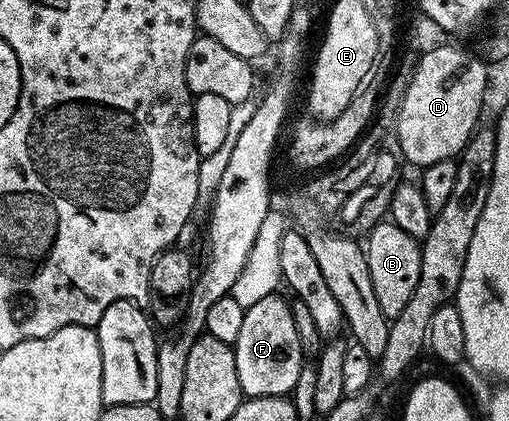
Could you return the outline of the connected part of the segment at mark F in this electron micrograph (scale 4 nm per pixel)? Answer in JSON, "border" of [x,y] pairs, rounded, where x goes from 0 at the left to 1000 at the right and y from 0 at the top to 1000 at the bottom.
{"border":[[[550,701],[511,710],[507,720],[479,739],[475,786],[468,786],[464,869],[472,931],[489,943],[556,943],[572,936],[593,900],[589,886],[601,850],[585,805],[585,765],[574,727]]]}

